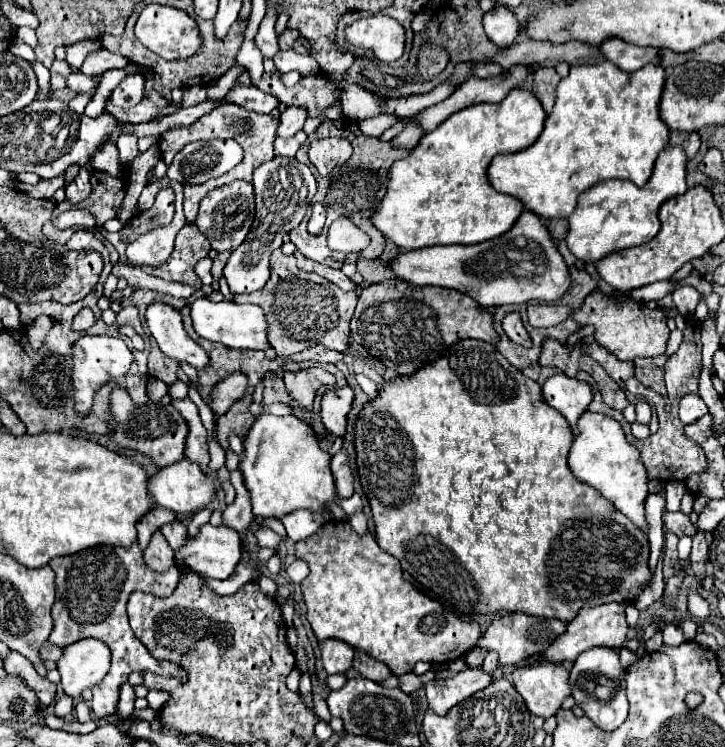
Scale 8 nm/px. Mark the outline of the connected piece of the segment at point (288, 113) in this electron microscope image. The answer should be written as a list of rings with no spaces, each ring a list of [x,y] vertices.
[[[288,107],[280,117],[280,125],[278,125],[276,137],[294,137],[294,133],[302,131],[302,125],[304,125],[306,119],[308,119],[306,109]]]

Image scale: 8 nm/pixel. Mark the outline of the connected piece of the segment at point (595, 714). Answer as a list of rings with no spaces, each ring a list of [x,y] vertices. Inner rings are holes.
[[[594,647],[584,651],[576,661],[570,671],[570,687],[572,687],[572,697],[576,699],[576,705],[580,705],[594,721],[604,731],[614,731],[620,727],[626,717],[628,717],[628,697],[626,697],[626,681],[624,681],[624,667],[620,665],[620,655],[612,647]]]

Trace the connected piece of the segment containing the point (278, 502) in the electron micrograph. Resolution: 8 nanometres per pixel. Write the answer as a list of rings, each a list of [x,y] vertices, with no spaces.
[[[258,415],[250,433],[244,437],[244,457],[240,461],[240,471],[244,473],[246,487],[252,497],[252,513],[258,519],[282,519],[286,513],[296,509],[310,509],[314,513],[330,513],[328,505],[338,499],[334,475],[330,471],[330,453],[318,445],[318,437],[314,429],[300,421],[294,415],[276,417],[276,415]]]

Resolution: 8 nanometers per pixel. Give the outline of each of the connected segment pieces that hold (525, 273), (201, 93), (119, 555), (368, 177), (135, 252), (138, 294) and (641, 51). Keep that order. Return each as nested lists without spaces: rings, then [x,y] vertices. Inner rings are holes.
[[[524,211],[516,225],[506,231],[504,235],[490,239],[486,243],[478,245],[436,245],[436,247],[426,247],[426,249],[416,249],[416,251],[406,251],[400,253],[396,259],[392,259],[390,271],[396,273],[398,279],[404,279],[406,283],[414,285],[436,285],[436,287],[448,287],[456,289],[460,293],[466,293],[472,297],[478,305],[482,307],[498,307],[498,305],[510,305],[510,303],[528,303],[528,301],[558,301],[564,297],[564,293],[570,289],[570,269],[564,261],[564,257],[558,253],[546,225],[542,219],[532,213]]]
[[[190,87],[190,89],[186,89],[186,93],[184,93],[184,101],[182,101],[182,105],[184,107],[190,107],[190,105],[198,105],[198,103],[202,103],[206,99],[206,87]]]
[[[134,543],[130,549],[98,545],[82,553],[54,557],[48,565],[52,565],[52,571],[56,573],[56,601],[52,605],[54,629],[48,641],[62,647],[62,643],[96,637],[104,641],[112,651],[112,667],[108,675],[100,681],[98,687],[92,689],[94,699],[90,707],[98,717],[114,713],[114,705],[118,701],[118,689],[132,671],[152,671],[168,677],[178,677],[182,681],[186,679],[186,675],[176,663],[156,661],[148,653],[148,649],[136,639],[126,617],[126,601],[136,589],[150,593],[152,589],[158,589],[158,597],[168,597],[178,585],[180,579],[178,567],[168,569],[166,573],[154,573],[152,569],[146,569],[138,543]]]
[[[340,117],[336,123],[334,121],[324,121],[318,131],[314,131],[312,135],[308,135],[306,143],[300,147],[296,154],[296,159],[307,165],[314,177],[318,179],[318,193],[314,195],[316,201],[320,201],[324,207],[326,207],[326,213],[328,213],[328,219],[326,219],[326,225],[332,223],[334,219],[350,219],[352,223],[356,223],[364,233],[370,235],[372,243],[368,249],[364,249],[364,259],[376,259],[384,253],[384,247],[386,247],[386,239],[382,237],[382,233],[378,233],[378,229],[374,229],[374,225],[370,225],[370,213],[376,213],[382,197],[386,195],[386,185],[390,181],[390,165],[394,163],[394,159],[402,159],[406,155],[410,155],[410,149],[402,149],[402,147],[394,147],[390,141],[380,141],[380,139],[374,139],[374,137],[366,137],[362,135],[360,131],[348,131],[348,129],[342,129],[342,127],[356,127],[356,121],[350,121],[346,117]],[[322,135],[340,135],[340,137],[346,137],[352,147],[354,147],[354,153],[352,153],[352,159],[348,159],[342,167],[336,169],[336,173],[330,173],[326,177],[318,175],[316,168],[311,164],[308,157],[308,149],[312,141],[320,139]]]
[[[162,177],[158,181],[150,181],[146,187],[172,187],[175,193],[175,213],[170,225],[160,227],[158,231],[150,231],[142,237],[138,237],[134,243],[128,245],[126,257],[132,265],[148,265],[148,267],[158,267],[168,261],[170,253],[174,251],[174,239],[178,231],[186,225],[186,217],[182,211],[182,197],[184,197],[184,185],[182,183],[172,183],[168,177]],[[156,183],[156,185],[150,185]]]
[[[134,291],[130,297],[114,301],[114,303],[110,305],[110,309],[112,309],[112,311],[120,311],[122,305],[138,305],[140,311],[146,311],[146,305],[150,305],[150,303],[154,303],[154,301],[168,303],[168,305],[172,305],[174,309],[184,305],[184,301],[178,301],[178,299],[168,297],[168,295],[162,295],[162,293],[154,293],[154,291]]]
[[[608,37],[598,45],[604,59],[614,63],[622,71],[636,71],[648,63],[658,63],[658,49],[654,47],[638,47],[630,45],[622,39]]]

